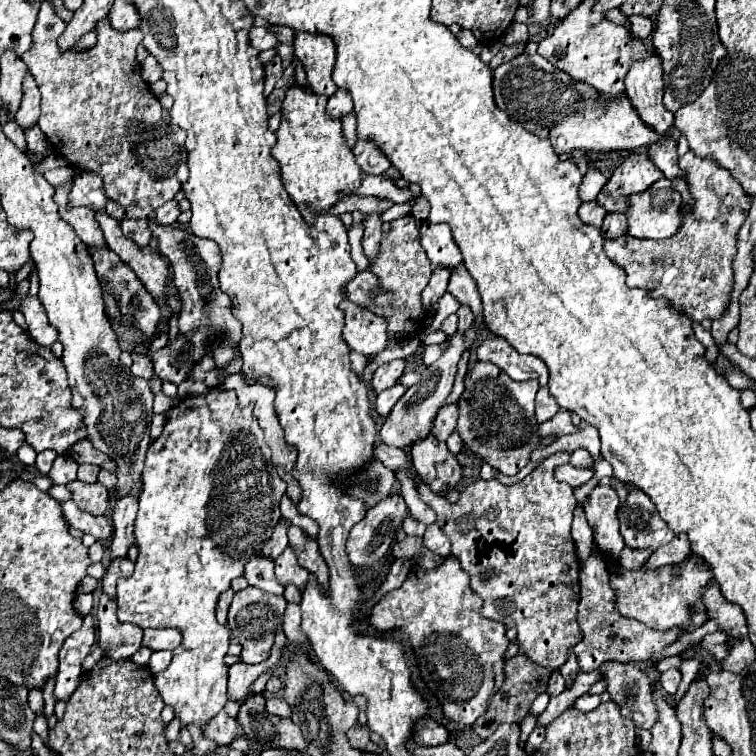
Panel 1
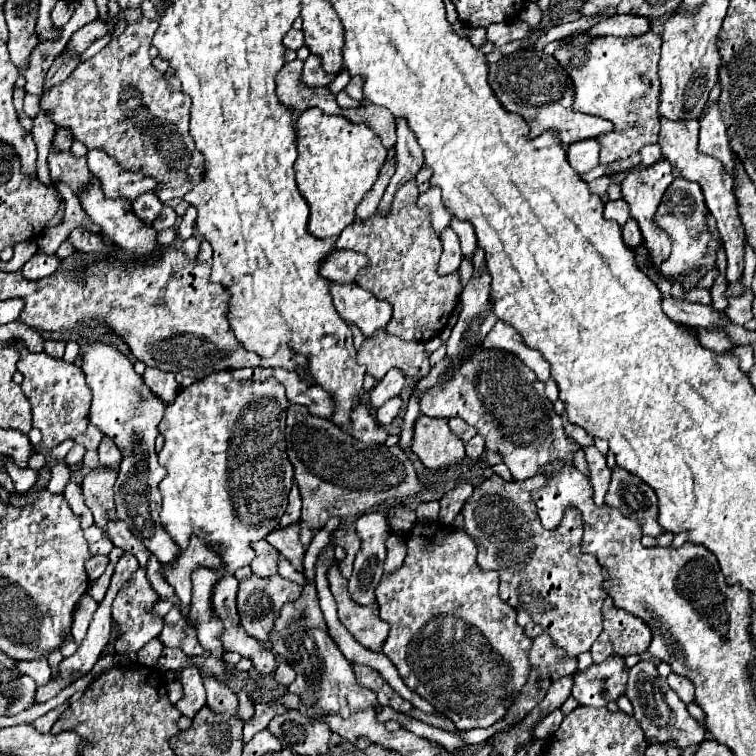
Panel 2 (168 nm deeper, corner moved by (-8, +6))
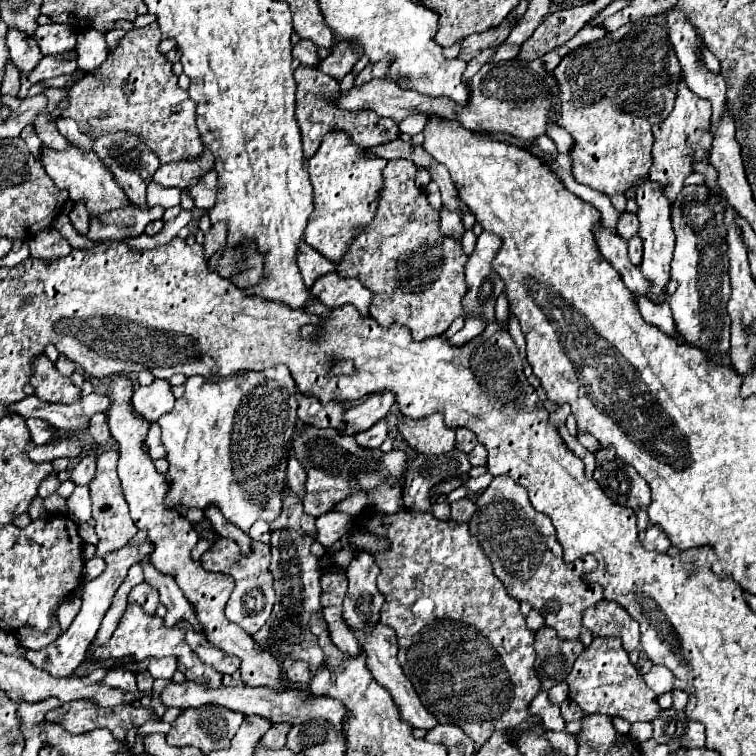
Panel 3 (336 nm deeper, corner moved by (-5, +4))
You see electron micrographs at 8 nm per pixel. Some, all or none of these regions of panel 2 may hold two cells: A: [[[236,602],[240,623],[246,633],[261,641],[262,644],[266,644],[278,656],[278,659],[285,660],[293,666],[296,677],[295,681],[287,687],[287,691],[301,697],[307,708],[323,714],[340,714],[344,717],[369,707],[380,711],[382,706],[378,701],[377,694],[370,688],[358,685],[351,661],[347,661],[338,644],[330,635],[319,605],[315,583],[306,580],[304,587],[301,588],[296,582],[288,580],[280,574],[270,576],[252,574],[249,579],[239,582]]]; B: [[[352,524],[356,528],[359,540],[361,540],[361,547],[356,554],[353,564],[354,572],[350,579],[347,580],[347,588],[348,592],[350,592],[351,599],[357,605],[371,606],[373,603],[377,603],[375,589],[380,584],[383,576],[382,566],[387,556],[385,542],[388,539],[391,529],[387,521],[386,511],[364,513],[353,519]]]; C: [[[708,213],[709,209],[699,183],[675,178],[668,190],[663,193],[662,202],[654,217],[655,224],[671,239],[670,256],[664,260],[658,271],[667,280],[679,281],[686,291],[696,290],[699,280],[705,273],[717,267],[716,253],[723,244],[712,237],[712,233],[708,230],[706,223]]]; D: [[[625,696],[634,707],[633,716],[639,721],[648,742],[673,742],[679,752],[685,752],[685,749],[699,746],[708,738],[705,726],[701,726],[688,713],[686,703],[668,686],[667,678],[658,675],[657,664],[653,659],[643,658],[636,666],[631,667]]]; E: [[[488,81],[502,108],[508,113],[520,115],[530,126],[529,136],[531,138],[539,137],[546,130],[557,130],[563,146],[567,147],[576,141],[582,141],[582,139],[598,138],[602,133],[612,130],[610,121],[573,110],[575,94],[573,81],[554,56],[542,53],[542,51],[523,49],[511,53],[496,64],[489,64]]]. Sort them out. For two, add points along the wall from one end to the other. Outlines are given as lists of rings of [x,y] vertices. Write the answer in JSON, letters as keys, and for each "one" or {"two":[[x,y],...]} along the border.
{"A":{"two":[[302,588],[300,594],[294,600],[286,602],[279,609],[268,633],[266,643]]},"B":"one","C":"one","D":"one","E":"one"}

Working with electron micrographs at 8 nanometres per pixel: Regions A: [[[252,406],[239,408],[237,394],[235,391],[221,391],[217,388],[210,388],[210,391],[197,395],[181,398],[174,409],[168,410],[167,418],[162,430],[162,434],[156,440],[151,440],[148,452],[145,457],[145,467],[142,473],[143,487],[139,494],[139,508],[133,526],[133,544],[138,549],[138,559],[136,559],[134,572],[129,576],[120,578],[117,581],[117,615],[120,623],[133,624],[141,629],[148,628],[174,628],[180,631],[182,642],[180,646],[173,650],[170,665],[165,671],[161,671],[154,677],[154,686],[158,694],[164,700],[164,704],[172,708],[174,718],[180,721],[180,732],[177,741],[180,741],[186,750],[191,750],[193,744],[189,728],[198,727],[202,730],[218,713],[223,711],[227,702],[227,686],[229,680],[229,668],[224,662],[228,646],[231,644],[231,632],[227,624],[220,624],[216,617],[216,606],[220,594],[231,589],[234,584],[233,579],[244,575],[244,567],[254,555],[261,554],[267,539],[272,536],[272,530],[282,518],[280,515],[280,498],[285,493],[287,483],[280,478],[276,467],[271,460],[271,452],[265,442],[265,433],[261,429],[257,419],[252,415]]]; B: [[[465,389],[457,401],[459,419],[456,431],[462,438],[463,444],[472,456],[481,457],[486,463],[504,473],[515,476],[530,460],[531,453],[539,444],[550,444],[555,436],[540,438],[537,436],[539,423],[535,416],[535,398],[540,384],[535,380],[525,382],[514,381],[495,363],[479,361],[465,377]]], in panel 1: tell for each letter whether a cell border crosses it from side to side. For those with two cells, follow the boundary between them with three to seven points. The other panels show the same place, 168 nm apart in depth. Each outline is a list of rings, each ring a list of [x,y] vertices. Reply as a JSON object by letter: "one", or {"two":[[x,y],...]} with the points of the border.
{"A":"one","B":"one"}

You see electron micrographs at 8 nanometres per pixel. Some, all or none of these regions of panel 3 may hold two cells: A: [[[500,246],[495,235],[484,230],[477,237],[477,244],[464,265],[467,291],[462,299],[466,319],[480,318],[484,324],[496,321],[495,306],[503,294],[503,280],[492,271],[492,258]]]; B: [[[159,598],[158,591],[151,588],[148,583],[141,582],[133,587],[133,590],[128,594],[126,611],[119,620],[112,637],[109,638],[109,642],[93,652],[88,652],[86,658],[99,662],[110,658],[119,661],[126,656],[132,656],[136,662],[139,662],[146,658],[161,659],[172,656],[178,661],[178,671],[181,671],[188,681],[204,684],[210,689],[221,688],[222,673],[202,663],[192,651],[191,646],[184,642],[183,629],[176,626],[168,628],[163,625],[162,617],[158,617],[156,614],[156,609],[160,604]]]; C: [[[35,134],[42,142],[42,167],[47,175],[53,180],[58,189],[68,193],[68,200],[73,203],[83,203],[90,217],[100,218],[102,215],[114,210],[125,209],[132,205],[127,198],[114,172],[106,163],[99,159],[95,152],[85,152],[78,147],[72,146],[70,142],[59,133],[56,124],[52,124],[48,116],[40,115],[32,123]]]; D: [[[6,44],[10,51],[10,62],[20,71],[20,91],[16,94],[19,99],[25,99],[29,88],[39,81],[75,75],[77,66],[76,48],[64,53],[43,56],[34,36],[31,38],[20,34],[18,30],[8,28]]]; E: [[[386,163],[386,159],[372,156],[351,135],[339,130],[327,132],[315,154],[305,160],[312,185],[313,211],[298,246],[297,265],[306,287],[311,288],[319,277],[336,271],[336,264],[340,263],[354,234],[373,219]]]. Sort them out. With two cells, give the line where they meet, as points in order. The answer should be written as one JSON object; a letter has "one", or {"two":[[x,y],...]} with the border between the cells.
{"A":"one","B":{"two":[[128,604],[134,602],[148,614],[155,614]]},"C":{"two":[[70,144],[62,151],[46,147],[42,148]]},"D":{"two":[[43,56],[34,69],[22,75]]},"E":{"two":[[303,240],[319,252],[335,264]]}}

